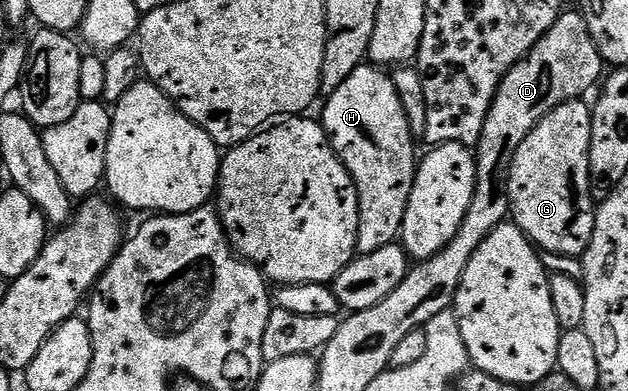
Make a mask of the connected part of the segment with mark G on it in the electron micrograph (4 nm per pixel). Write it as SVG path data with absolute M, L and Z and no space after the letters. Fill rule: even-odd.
M579 99L553 109L520 143L508 179L513 224L519 225L539 250L575 259L590 245L596 212L590 179L592 109L586 103Z

